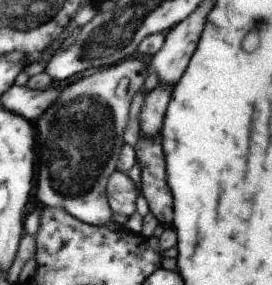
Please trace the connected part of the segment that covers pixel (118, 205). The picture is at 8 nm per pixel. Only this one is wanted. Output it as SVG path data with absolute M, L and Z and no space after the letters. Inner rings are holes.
M120 170L114 172L108 180L108 200L113 212L126 217L136 213L136 199L141 194L140 191L128 173Z

